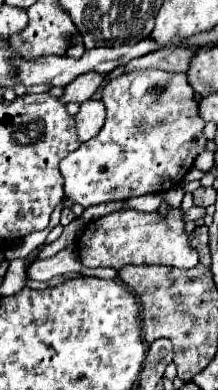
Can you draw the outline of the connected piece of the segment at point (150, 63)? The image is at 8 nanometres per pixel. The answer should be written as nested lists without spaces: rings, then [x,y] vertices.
[[[160,48],[156,52],[150,52],[146,56],[130,60],[130,64],[124,64],[122,68],[114,68],[114,72],[106,74],[106,80],[114,80],[122,74],[134,72],[134,70],[146,70],[146,68],[160,68],[160,70],[174,70],[174,72],[186,72],[190,56],[196,52],[196,48]]]

